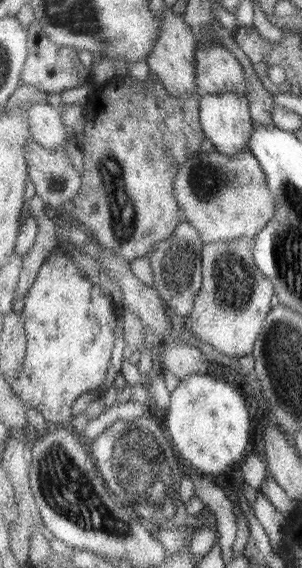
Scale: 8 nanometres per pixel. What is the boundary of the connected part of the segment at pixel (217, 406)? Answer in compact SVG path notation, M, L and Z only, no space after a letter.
M193 374L180 381L176 389L167 396L167 414L163 418L165 429L177 453L191 467L209 478L222 480L229 468L243 463L241 458L246 458L251 442L251 414L245 398L241 398L241 392L235 386L213 376Z

